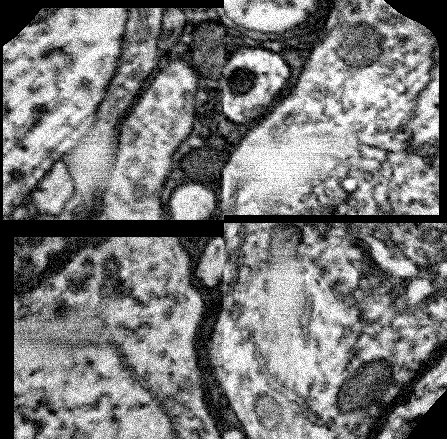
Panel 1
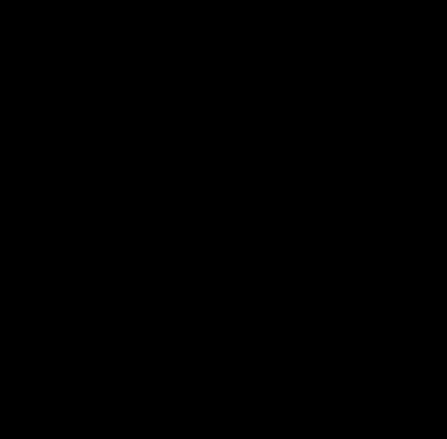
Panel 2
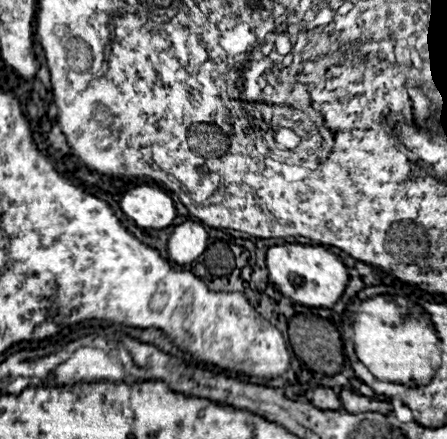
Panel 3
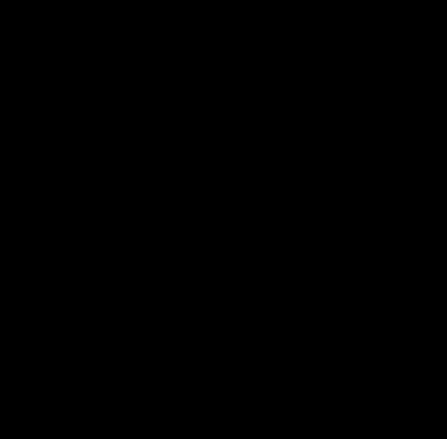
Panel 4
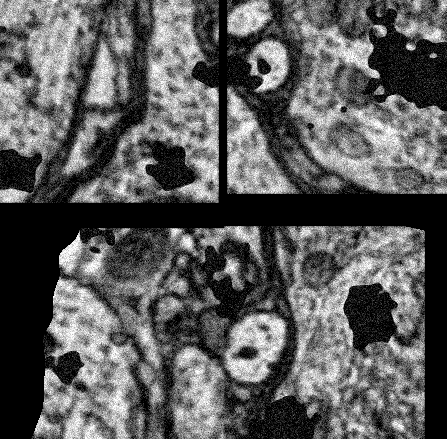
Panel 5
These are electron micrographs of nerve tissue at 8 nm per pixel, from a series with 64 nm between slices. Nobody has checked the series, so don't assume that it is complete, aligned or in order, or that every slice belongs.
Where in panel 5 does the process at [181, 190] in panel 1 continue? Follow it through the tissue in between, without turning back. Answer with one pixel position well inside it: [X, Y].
[248, 18]

